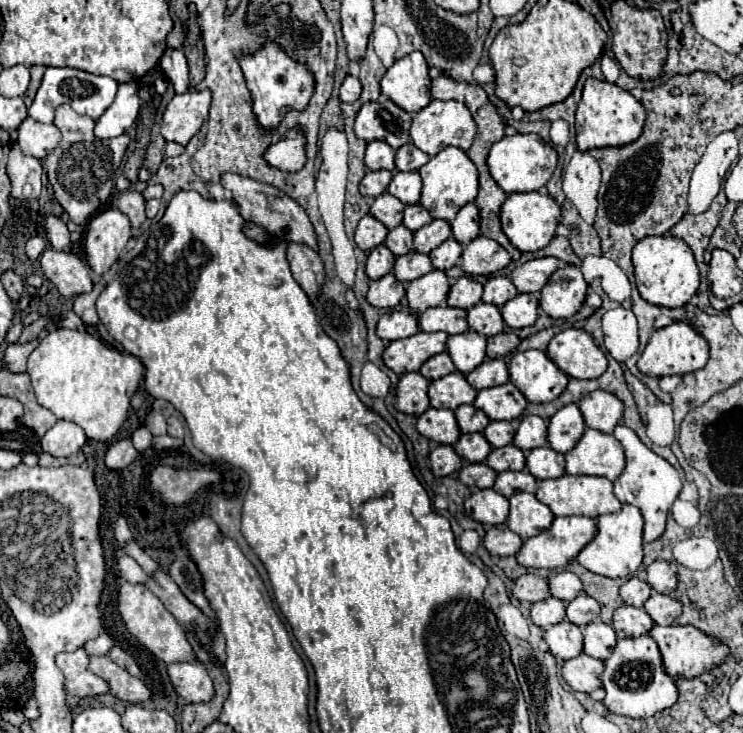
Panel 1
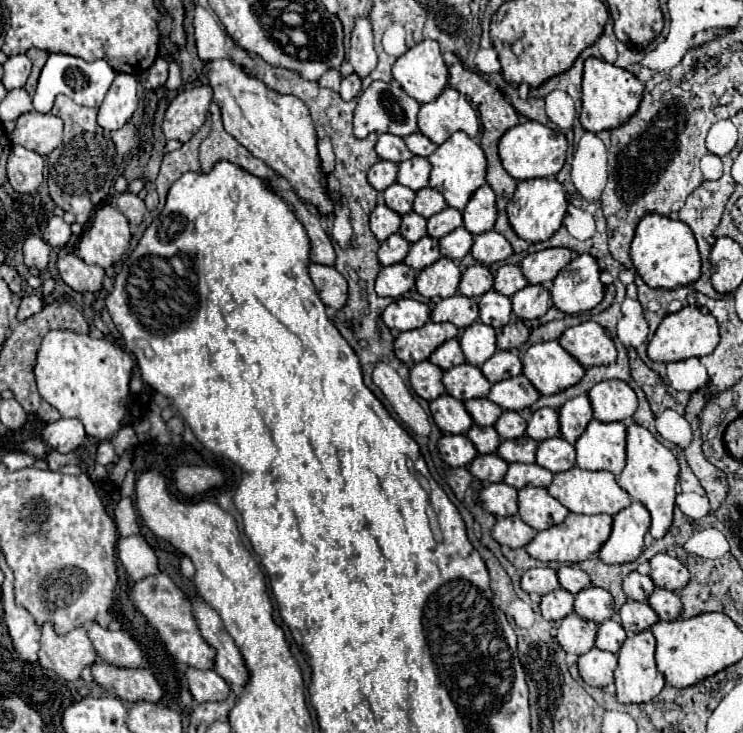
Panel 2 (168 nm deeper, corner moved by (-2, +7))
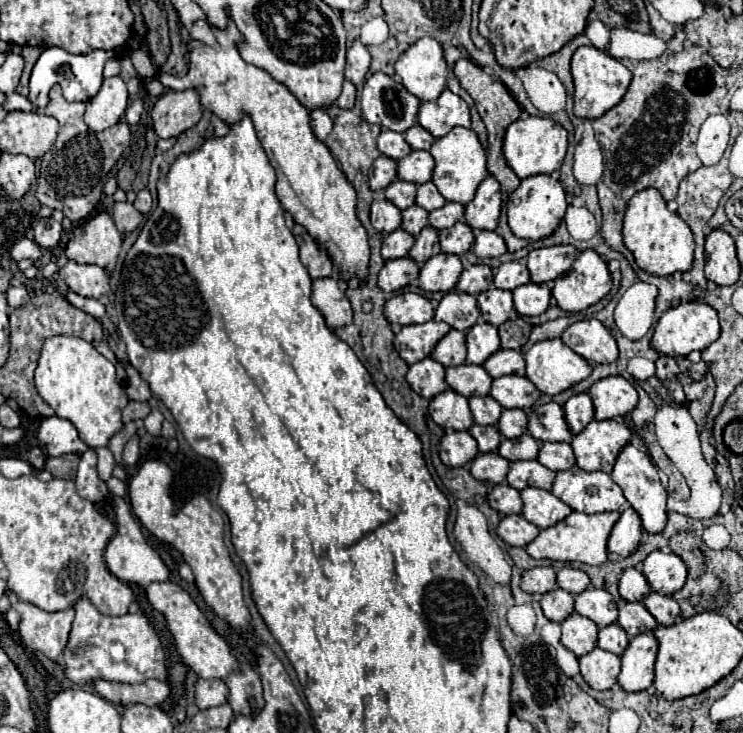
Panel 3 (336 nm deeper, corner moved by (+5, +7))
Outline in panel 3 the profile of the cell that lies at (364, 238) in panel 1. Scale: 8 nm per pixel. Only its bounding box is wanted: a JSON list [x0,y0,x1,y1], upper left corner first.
[370,199,402,233]

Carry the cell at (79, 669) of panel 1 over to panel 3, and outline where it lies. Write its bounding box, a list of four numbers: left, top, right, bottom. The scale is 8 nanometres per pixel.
[6,591,74,661]

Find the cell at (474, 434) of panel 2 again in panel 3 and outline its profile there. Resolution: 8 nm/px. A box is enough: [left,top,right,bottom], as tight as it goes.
[470,425,500,453]

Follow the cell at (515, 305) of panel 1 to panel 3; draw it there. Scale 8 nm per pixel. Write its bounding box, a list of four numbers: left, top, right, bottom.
[514,283,550,317]

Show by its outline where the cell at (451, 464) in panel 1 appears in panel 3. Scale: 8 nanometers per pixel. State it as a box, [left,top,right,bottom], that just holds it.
[440,431,478,467]

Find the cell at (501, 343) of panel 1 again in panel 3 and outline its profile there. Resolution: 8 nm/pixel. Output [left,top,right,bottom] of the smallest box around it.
[498,321,532,349]

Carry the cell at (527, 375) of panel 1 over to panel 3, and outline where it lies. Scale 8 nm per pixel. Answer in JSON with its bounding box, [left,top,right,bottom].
[526,339,592,395]

